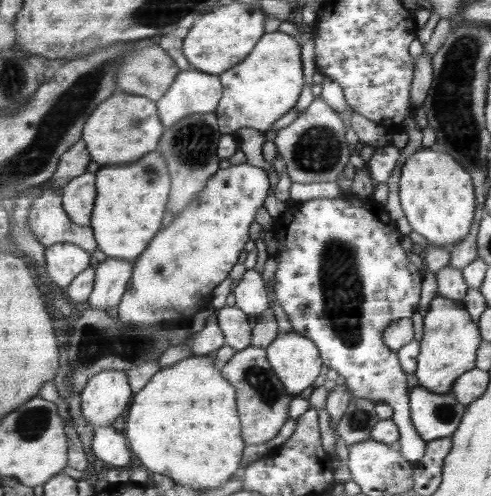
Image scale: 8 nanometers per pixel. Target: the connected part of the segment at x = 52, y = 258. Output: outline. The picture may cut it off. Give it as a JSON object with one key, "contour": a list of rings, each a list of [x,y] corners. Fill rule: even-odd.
{"contour":[[[71,242],[47,247],[47,259],[48,273],[63,290],[92,266],[92,252]]]}

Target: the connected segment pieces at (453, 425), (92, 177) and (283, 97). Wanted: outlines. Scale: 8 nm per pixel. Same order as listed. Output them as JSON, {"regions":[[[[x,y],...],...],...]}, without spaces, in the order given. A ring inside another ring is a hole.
{"regions":[[[[424,387],[411,392],[411,419],[426,442],[450,437],[462,424],[466,406],[452,392],[438,394]]],[[[88,171],[64,187],[64,203],[68,215],[80,225],[92,225],[99,188],[97,174]]],[[[281,31],[264,34],[245,61],[221,75],[224,95],[215,113],[219,115],[223,134],[255,129],[271,135],[274,122],[298,102],[304,82],[302,76],[300,46],[294,42],[294,37]]]]}

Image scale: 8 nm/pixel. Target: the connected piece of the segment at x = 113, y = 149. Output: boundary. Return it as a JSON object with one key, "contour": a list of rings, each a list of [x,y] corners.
{"contour":[[[119,90],[89,117],[83,141],[88,144],[93,160],[96,162],[126,164],[126,162],[138,162],[146,154],[154,152],[158,144],[163,141],[167,130],[163,124],[158,101]]]}

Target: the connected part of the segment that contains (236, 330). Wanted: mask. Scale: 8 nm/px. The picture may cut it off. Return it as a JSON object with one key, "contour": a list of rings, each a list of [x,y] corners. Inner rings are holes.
{"contour":[[[236,305],[218,310],[220,326],[226,335],[226,343],[236,351],[251,346],[252,328],[248,324],[248,315]]]}

